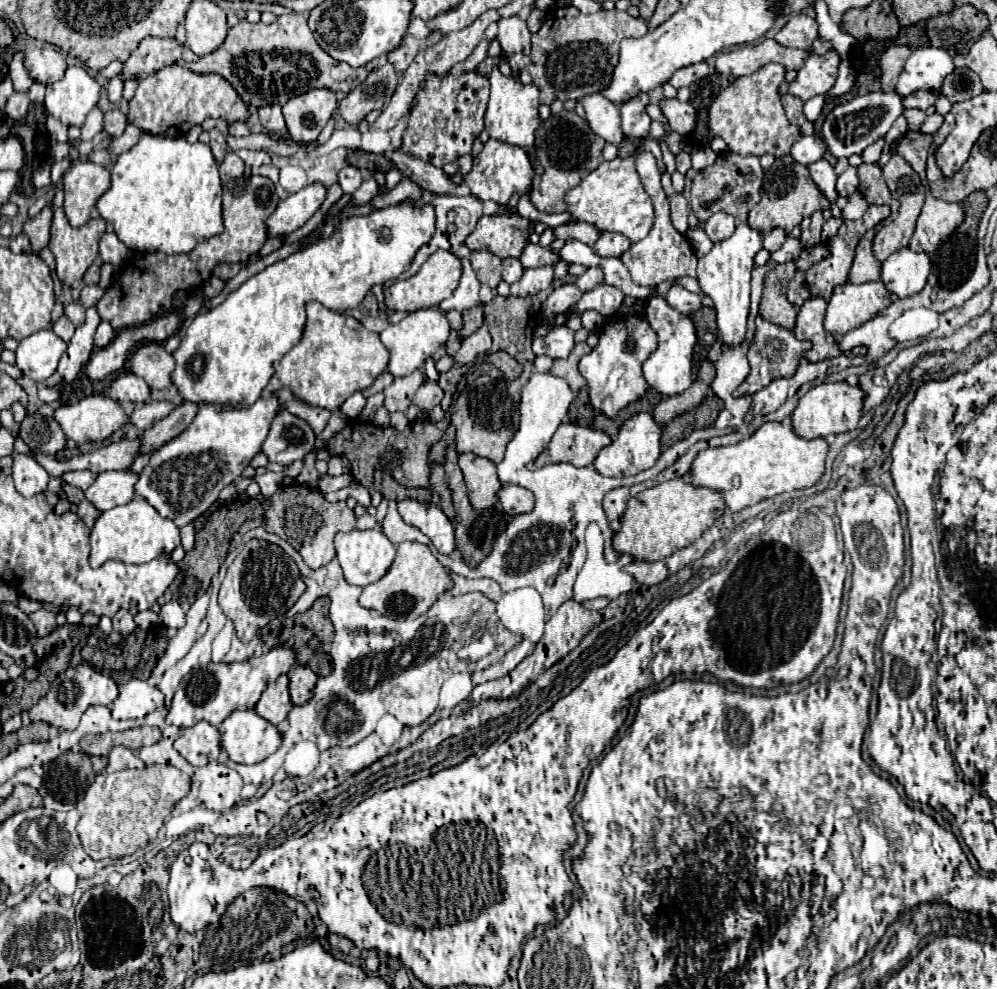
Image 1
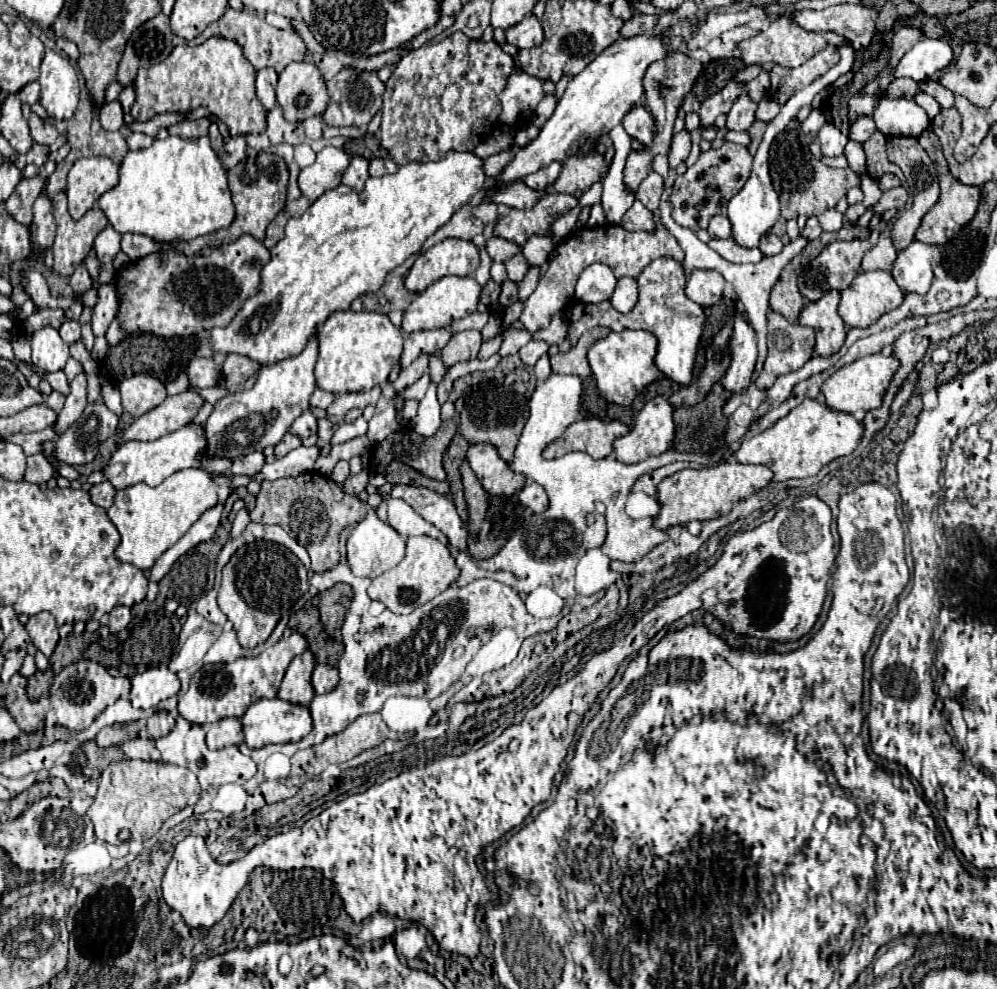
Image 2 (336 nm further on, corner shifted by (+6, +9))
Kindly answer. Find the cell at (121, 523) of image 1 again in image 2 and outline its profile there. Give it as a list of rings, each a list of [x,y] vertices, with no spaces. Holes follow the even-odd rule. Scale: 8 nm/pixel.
[[[188,468],[174,472],[154,488],[134,484],[134,488],[118,490],[114,504],[108,508],[108,518],[120,534],[120,544],[114,550],[116,560],[134,564],[140,570],[152,568],[154,562],[188,532],[204,510],[228,498],[228,484],[230,478],[226,474],[212,478],[210,472],[202,468]]]

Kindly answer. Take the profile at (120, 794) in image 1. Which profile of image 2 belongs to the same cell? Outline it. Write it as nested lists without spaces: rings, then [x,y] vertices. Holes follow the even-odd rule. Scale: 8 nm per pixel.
[[[122,760],[112,762],[100,776],[98,794],[94,804],[88,808],[88,818],[94,824],[94,832],[100,840],[108,844],[120,844],[124,834],[130,840],[148,840],[152,838],[162,822],[176,814],[184,806],[192,804],[200,796],[200,784],[188,768],[164,762],[146,762],[146,760]]]

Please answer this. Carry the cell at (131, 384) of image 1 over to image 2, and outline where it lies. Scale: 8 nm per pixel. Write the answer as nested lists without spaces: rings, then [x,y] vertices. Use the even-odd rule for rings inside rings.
[[[136,374],[136,376],[124,378],[118,388],[122,394],[124,410],[130,412],[134,418],[152,410],[168,396],[164,384],[150,374]]]

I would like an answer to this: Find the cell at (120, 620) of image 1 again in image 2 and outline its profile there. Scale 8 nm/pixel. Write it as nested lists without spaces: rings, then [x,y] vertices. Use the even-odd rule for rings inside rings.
[[[118,606],[118,608],[114,608],[110,612],[110,624],[108,624],[108,628],[110,628],[112,634],[116,634],[116,632],[124,630],[128,626],[128,622],[130,622],[130,608]]]

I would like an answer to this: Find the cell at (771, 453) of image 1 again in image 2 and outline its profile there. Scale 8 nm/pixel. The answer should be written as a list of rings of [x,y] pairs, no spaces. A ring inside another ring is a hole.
[[[804,400],[780,418],[772,428],[756,434],[740,444],[734,452],[740,464],[762,464],[774,472],[772,482],[784,482],[790,478],[816,476],[822,466],[834,458],[852,454],[862,438],[862,422],[850,414],[834,412],[820,400]]]

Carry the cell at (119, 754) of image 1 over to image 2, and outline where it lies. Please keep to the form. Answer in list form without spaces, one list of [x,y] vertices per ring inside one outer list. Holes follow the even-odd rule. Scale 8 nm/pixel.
[[[134,738],[124,742],[122,752],[126,758],[140,758],[140,760],[160,760],[160,752],[154,746],[154,740],[142,740],[142,738]]]

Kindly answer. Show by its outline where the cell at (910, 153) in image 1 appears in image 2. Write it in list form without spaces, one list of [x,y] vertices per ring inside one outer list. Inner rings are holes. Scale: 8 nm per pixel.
[[[928,128],[924,130],[920,136],[918,136],[918,142],[920,146],[928,152],[930,160],[936,164],[936,170],[938,170],[938,180],[940,180],[940,198],[938,202],[926,212],[926,216],[922,218],[922,224],[920,228],[916,230],[916,240],[924,242],[924,244],[944,244],[948,242],[956,230],[960,230],[962,226],[966,226],[974,214],[976,214],[976,208],[978,208],[978,200],[980,200],[980,190],[976,186],[964,186],[964,184],[958,184],[950,172],[948,172],[948,164],[946,164],[946,158],[942,154],[942,146],[938,144],[938,138],[934,136],[934,132]]]

